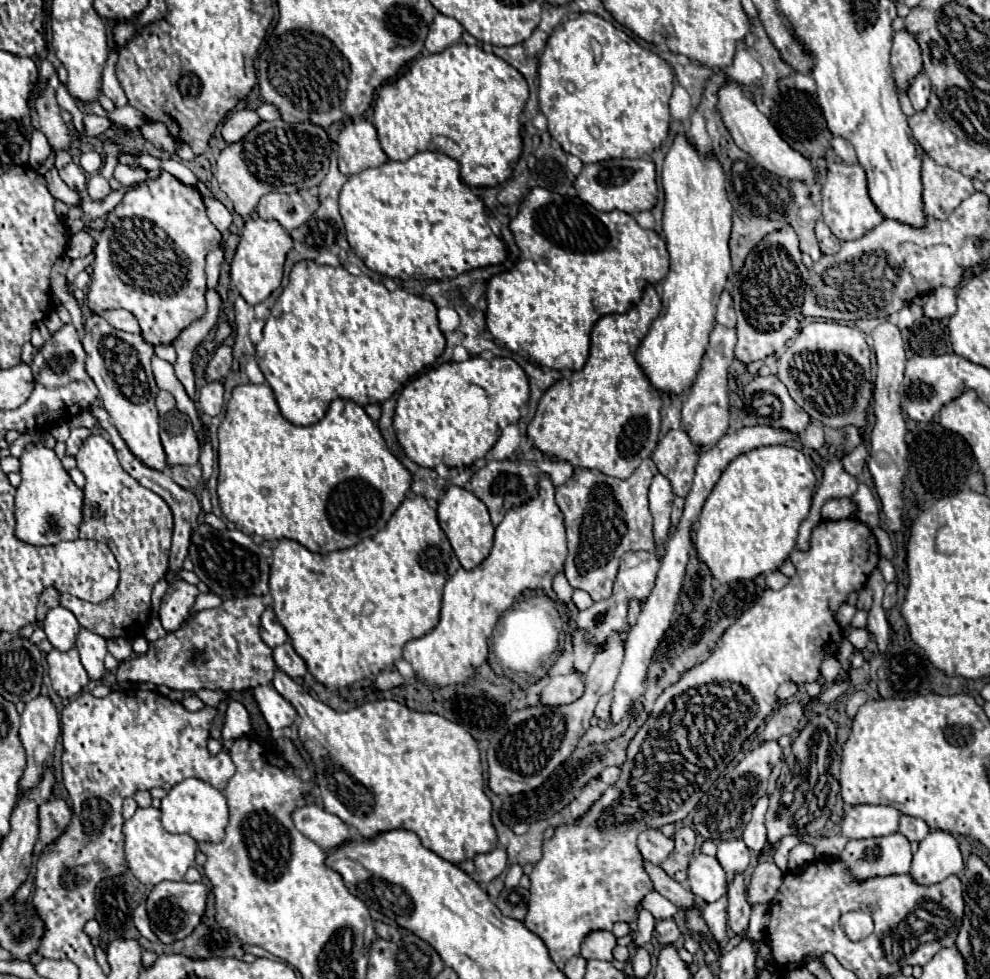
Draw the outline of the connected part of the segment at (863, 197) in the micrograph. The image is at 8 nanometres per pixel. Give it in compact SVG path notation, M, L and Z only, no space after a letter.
M831 164L821 188L823 198L823 220L839 240L855 240L873 230L883 222L881 214L873 206L867 194L865 170L861 164Z

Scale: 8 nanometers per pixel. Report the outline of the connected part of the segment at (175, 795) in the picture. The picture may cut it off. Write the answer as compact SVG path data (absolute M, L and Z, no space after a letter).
M187 778L175 784L169 790L169 794L161 800L161 812L163 812L163 828L167 832L185 832L193 836L197 842L221 842L229 820L229 808L223 792L199 778Z

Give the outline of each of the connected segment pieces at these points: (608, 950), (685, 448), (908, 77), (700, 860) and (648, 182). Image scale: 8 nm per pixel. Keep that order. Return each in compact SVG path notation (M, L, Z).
M599 930L597 934L589 934L585 942L581 944L581 956L585 960L597 958L597 960L613 960L613 948L617 946L617 940L611 932Z
M669 430L657 444L651 460L657 470L671 482L677 496L687 496L693 482L693 470L699 460L699 448L685 430Z
M905 28L895 32L895 42L891 48L891 66L893 66L893 76L897 82L899 90L907 90L909 82L921 72L921 48L911 32Z
M695 854L689 862L689 888L705 902L715 902L727 894L727 878L719 862L707 854Z
M617 158L617 160L605 160L597 164L587 164L583 172L575 180L575 190L577 196L591 204L597 210L611 212L611 210L621 210L627 214L651 210L657 204L657 182L655 182L655 164L653 160L637 158L637 160L627 160L627 158Z

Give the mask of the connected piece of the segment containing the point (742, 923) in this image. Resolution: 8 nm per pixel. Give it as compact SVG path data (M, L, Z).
M737 876L729 884L729 928L737 934L743 936L749 928L749 916L751 916L751 906L745 900L745 880L743 876Z

